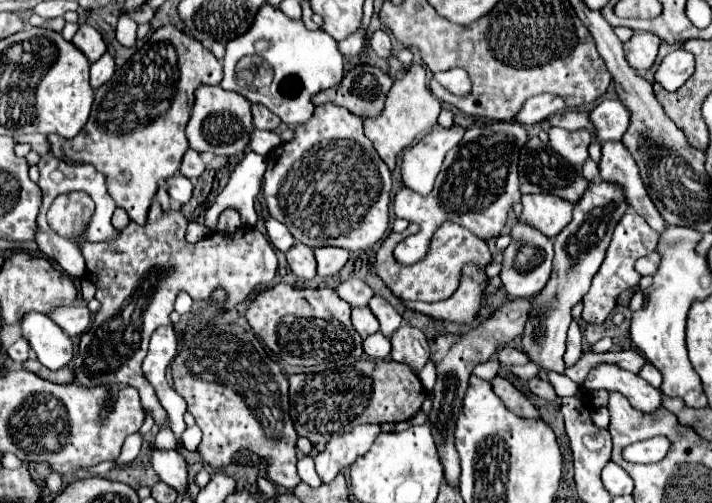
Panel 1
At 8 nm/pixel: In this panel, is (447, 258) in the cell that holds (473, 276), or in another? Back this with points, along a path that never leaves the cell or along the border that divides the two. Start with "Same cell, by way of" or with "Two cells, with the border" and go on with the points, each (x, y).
Two cells, with the border (404, 302), (436, 303), (447, 300), (459, 288), (463, 269), (467, 265), (475, 264), (484, 269)

